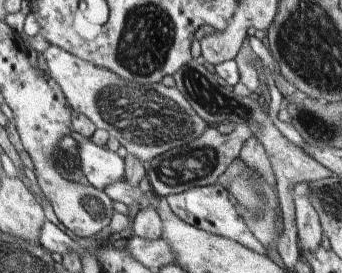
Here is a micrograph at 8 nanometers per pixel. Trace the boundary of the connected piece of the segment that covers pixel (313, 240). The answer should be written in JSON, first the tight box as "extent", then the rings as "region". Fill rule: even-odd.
{"extent":[293,183,323,251],"region":[[[297,183],[293,187],[295,221],[297,225],[298,248],[301,251],[315,251],[322,243],[323,231],[317,211],[309,201],[309,184]]]}

